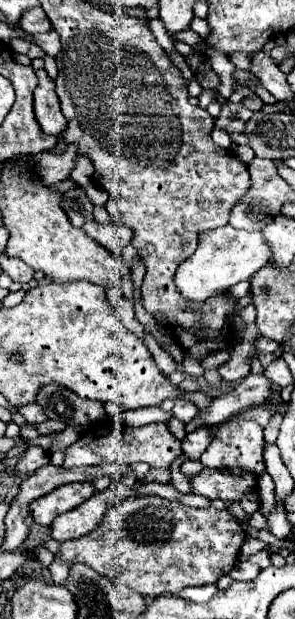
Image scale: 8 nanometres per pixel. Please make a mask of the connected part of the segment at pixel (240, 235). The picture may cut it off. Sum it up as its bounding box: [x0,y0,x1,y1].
[176,226,268,302]

